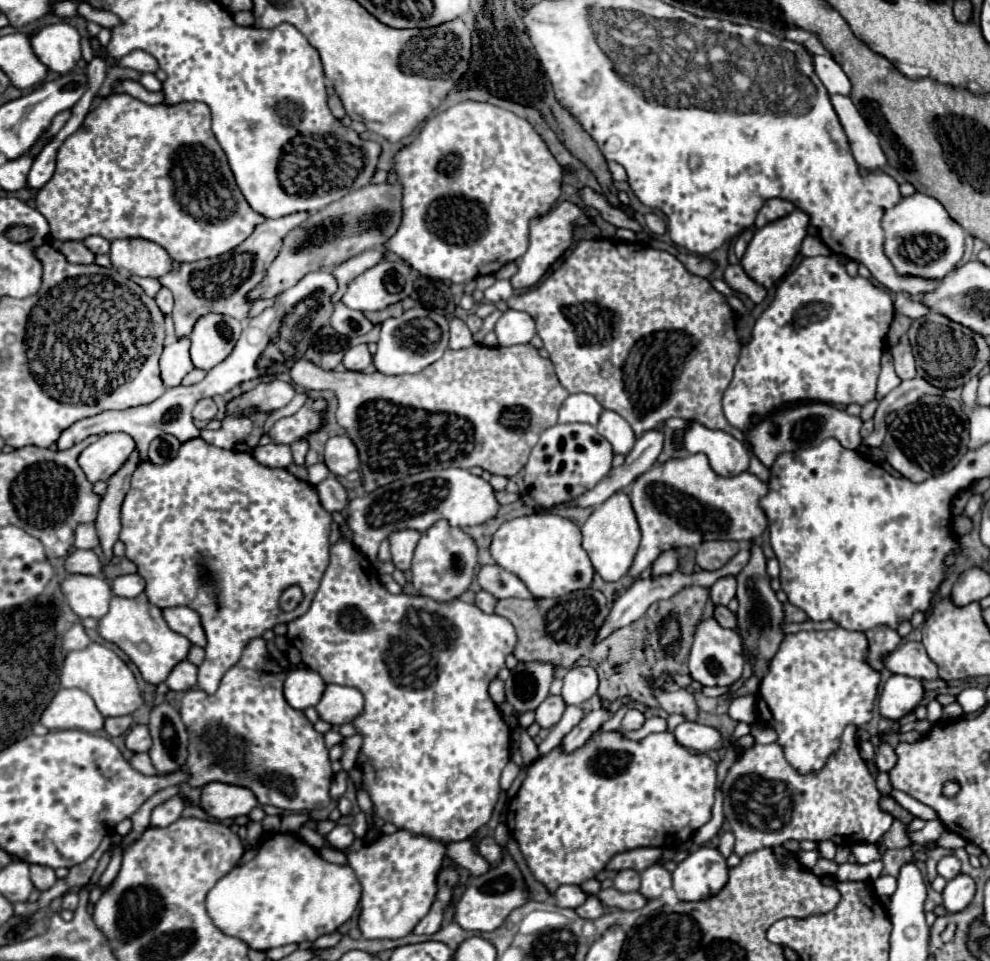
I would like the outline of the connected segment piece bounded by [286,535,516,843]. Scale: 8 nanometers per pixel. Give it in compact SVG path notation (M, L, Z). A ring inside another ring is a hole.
M340 535L340 539L330 547L330 565L322 577L320 589L316 591L308 613L304 613L302 617L288 623L286 639L300 651L304 665L310 667L312 671L318 671L326 683L348 685L348 687L356 687L358 691L362 691L364 713L352 721L356 731L362 733L362 737L364 737L356 765L364 773L364 787L376 807L376 813L384 821L394 823L398 829L412 831L416 835L428 835L428 837L432 837L436 841L444 841L444 843L464 841L490 821L494 805L502 793L500 773L506 767L506 763L510 761L510 727L502 721L502 715L498 713L496 703L488 697L488 683L504 667L506 655L510 655L516 645L516 629L512 627L512 623L508 619L504 619L496 613L486 615L476 605L464 603L460 599L452 599L450 603L438 603L438 601L426 599L422 595L406 595L406 593L392 595L378 581L378 573L370 565L370 561L360 551L354 551L354 543L348 537Z

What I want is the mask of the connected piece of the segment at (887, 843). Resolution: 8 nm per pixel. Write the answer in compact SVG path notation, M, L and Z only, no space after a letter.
M894 819L890 831L886 831L886 839L882 839L882 843L878 843L878 845L882 845L882 847L892 847L892 849L900 849L900 847L906 847L906 845L910 845L910 843L912 843L912 841L908 839L908 835L902 833L902 821Z

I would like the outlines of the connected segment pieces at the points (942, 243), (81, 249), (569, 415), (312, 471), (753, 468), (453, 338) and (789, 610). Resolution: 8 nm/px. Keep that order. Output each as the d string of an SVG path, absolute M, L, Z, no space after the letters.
M922 193L904 197L896 207L886 211L882 225L886 231L884 251L900 275L944 277L964 257L966 233L934 197Z
M50 239L48 241L50 247L54 247L56 251L62 251L62 255L66 255L68 263L80 263L80 265L90 265L96 261L96 255L82 243L82 241L58 241L58 239Z
M576 393L570 395L562 407L560 407L560 417L558 423L588 423L596 425L600 415L602 415L602 405L594 399L590 393Z
M314 463L314 465L310 465L308 467L308 475L310 475L310 483L312 485L316 485L316 483L320 483L320 481L324 481L328 475L330 475L330 471L326 469L326 465L324 463Z
M755 456L751 457L748 471L755 474L764 482L767 482L770 478L769 469L764 467L764 465L762 465L762 463L760 463L758 458L756 458Z
M452 319L450 321L450 347L464 349L464 347L472 347L472 345L474 345L474 337L472 337L470 329L466 327L466 323L460 319Z
M784 603L784 611L786 611L786 623L806 623L808 621L808 615L794 607L792 603Z

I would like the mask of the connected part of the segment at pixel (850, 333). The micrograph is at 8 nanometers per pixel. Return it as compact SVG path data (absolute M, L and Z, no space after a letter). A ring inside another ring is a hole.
M838 255L826 257L802 257L800 263L780 281L776 297L770 307L756 319L752 341L742 347L740 359L734 369L734 381L730 381L722 407L732 427L746 431L752 421L768 415L774 409L796 401L822 401L822 403L868 403L874 399L876 381L880 375L880 355L884 351L884 339L894 315L890 295L874 287L864 277L850 277L840 263Z

